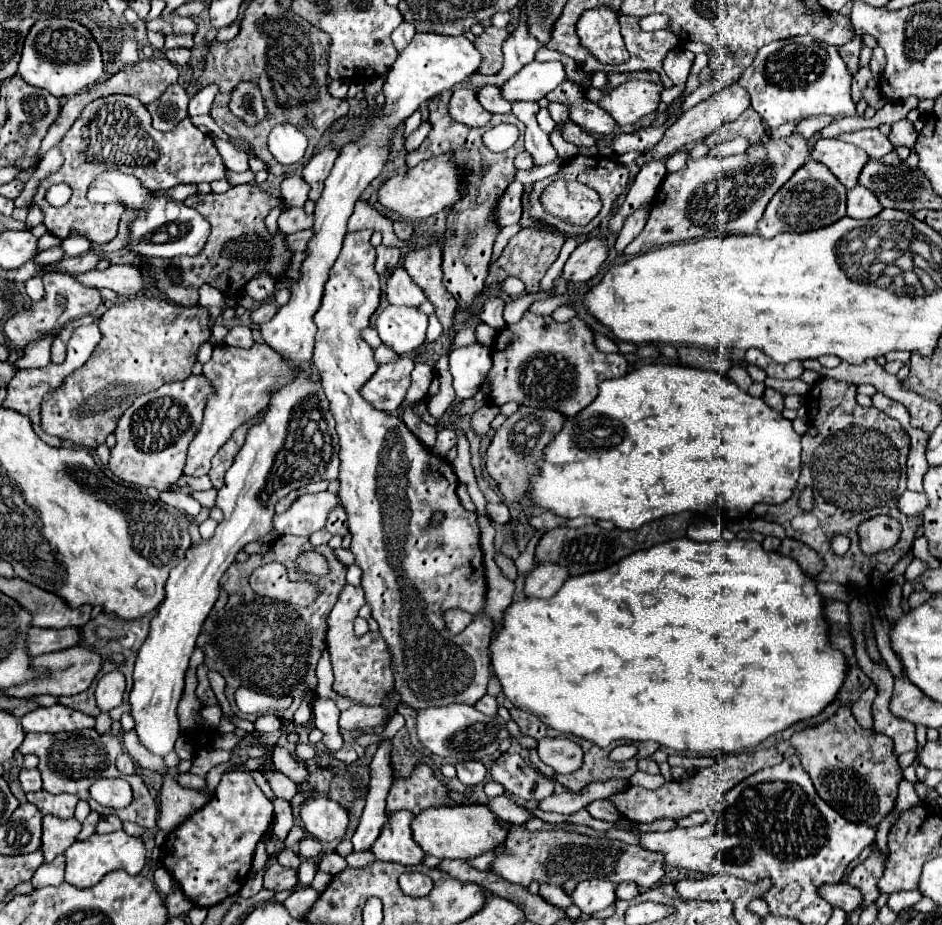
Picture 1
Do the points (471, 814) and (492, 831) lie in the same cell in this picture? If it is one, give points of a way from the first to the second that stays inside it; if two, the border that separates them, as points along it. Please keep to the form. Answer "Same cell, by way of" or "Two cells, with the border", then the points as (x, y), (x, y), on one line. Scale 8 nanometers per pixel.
Same cell, by way of (482, 822)

